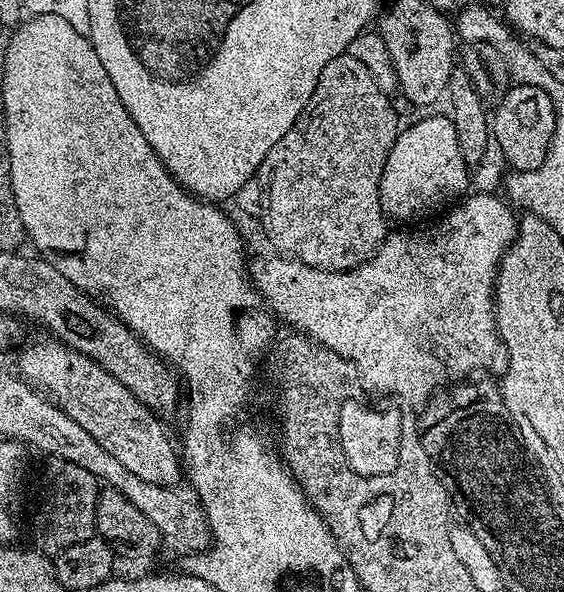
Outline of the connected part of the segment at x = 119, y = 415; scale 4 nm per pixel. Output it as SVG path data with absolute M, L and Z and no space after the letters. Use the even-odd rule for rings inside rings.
M47 339L41 345L29 350L23 357L22 374L38 386L45 385L60 409L64 409L113 459L125 463L133 475L146 481L155 481L168 487L176 484L181 469L181 457L171 446L163 425L156 414L148 409L138 397L134 397L109 371L105 371L93 359L75 349L68 349L58 339Z

